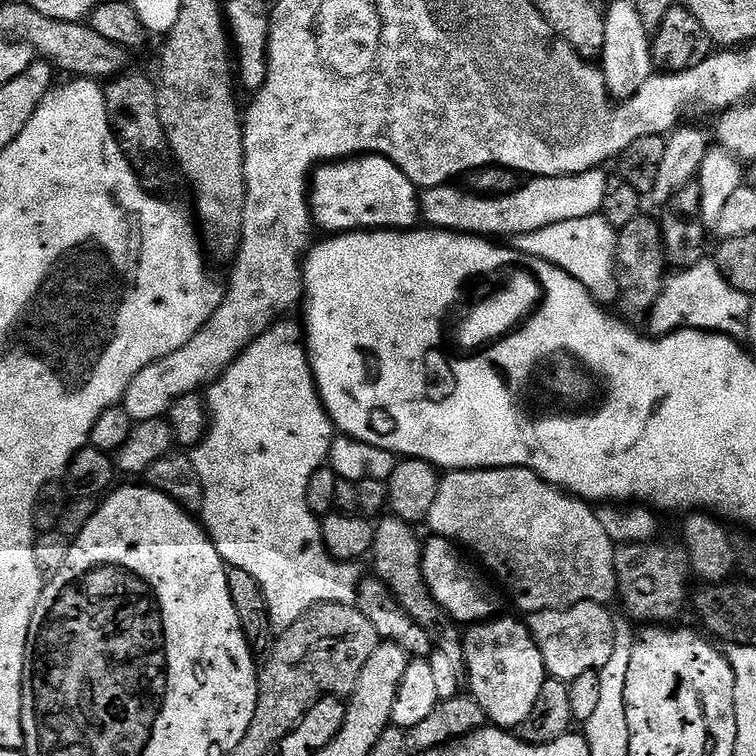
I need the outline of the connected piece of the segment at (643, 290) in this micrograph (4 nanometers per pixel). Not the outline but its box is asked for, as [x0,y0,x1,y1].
[616,214,670,317]

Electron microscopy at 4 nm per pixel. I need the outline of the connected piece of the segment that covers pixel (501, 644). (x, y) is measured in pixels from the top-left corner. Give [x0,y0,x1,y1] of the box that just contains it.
[463,616,549,730]

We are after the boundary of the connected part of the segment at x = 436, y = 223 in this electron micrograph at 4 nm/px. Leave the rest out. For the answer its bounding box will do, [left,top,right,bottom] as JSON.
[421,168,609,238]

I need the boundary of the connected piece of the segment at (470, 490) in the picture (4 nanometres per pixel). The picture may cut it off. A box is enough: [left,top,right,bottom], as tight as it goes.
[426,468,618,614]

